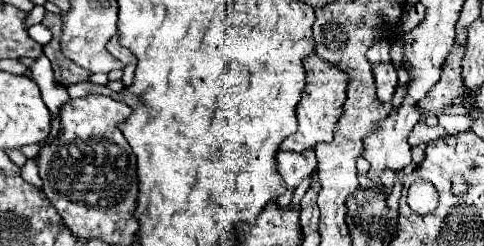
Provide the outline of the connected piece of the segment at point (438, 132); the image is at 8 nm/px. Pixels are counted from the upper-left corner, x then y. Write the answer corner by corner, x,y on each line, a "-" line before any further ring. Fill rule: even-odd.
419,122
413,128
413,132
409,134
409,145
415,147
419,144
427,144
427,142
443,138
443,136
447,136
447,132
441,126
427,126
427,124

